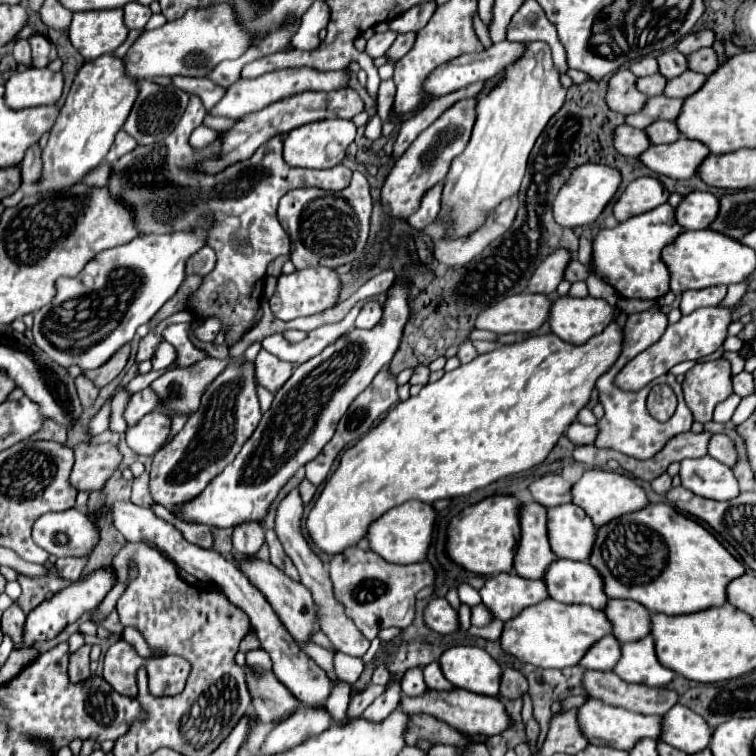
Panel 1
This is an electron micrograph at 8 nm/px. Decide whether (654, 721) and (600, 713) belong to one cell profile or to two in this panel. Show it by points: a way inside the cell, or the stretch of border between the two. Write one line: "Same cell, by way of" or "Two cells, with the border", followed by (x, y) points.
Same cell, by way of (627, 719)

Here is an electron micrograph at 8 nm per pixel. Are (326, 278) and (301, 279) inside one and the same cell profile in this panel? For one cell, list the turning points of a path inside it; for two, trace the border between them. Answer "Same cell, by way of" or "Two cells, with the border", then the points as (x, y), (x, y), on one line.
Same cell, by way of (313, 281)

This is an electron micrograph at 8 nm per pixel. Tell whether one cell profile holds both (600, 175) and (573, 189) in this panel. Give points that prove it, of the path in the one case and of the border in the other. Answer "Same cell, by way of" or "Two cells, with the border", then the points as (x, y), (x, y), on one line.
Same cell, by way of (577, 178)

